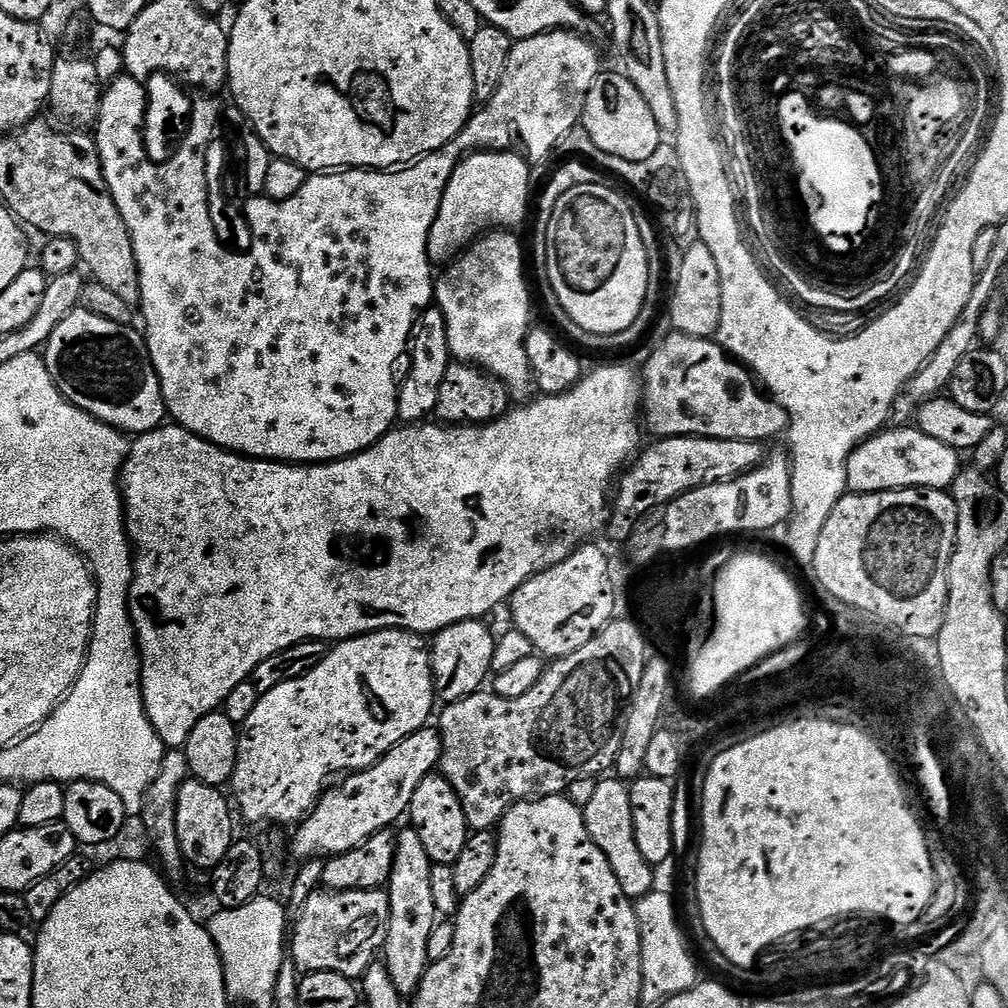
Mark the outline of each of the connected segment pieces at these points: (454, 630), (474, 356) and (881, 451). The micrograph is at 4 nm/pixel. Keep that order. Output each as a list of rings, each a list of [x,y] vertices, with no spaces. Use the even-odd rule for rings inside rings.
[[[483,619],[458,622],[454,626],[446,626],[431,637],[432,680],[436,684],[436,695],[444,704],[453,704],[481,691],[493,671],[492,659],[497,637],[494,632],[492,636],[491,630],[484,623]]]
[[[493,230],[469,244],[435,277],[434,304],[446,318],[446,338],[453,357],[498,377],[513,397],[527,397],[534,388],[524,345],[533,323],[532,300],[524,277],[524,248],[516,234]]]
[[[892,426],[887,430],[877,432],[874,436],[869,436],[868,439],[856,445],[856,449],[850,454],[850,458],[846,462],[848,492],[857,496],[865,496],[875,492],[893,492],[903,488],[948,490],[956,481],[956,476],[962,471],[960,460],[962,460],[961,453],[946,446],[946,442],[938,442],[938,438],[932,438],[930,434],[920,432],[919,428],[915,426]]]

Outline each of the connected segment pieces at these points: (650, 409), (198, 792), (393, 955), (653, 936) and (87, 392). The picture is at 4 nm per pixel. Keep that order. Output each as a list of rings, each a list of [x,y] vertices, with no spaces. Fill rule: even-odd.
[[[675,330],[652,352],[642,368],[642,420],[657,437],[709,436],[769,442],[789,431],[786,410],[758,387],[753,373],[729,356],[715,339],[694,338]]]
[[[189,778],[185,781],[181,789],[178,790],[177,798],[177,834],[178,843],[185,861],[193,868],[205,868],[211,870],[220,865],[226,858],[226,850],[230,850],[234,833],[232,833],[232,812],[234,816],[234,808],[228,800],[223,796],[221,789],[214,784],[207,784],[195,778]]]
[[[410,826],[405,827],[405,832],[401,831],[396,837],[396,861],[386,885],[390,922],[382,960],[388,965],[388,973],[390,978],[394,978],[394,986],[398,986],[401,994],[408,998],[416,995],[422,978],[428,973],[430,934],[438,923],[434,893],[430,886],[432,865],[416,831]]]
[[[653,890],[644,895],[641,900],[635,901],[638,930],[642,938],[642,986],[641,1001],[645,1005],[663,1005],[671,996],[682,994],[686,990],[695,988],[698,983],[696,968],[698,961],[684,939],[684,930],[680,926],[678,904],[668,892]]]
[[[77,307],[50,334],[42,355],[54,386],[58,386],[71,404],[95,420],[137,437],[161,427],[166,420],[166,409],[160,379],[148,356],[148,345],[134,329],[126,324],[106,322],[106,318]]]

